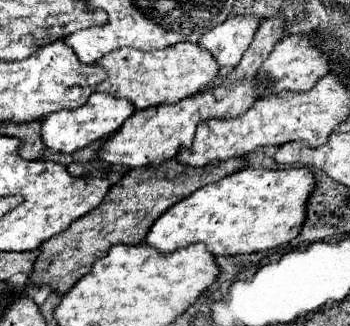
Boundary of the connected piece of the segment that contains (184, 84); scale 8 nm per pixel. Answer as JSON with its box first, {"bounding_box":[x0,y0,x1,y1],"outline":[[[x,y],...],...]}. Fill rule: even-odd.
{"bounding_box":[96,43,218,109],"outline":[[[180,43],[160,51],[140,51],[124,47],[120,51],[108,53],[104,59],[96,61],[96,65],[106,69],[106,81],[112,85],[114,97],[128,99],[136,109],[178,103],[184,97],[192,97],[202,91],[218,75],[218,65],[212,55],[194,43]]]}

